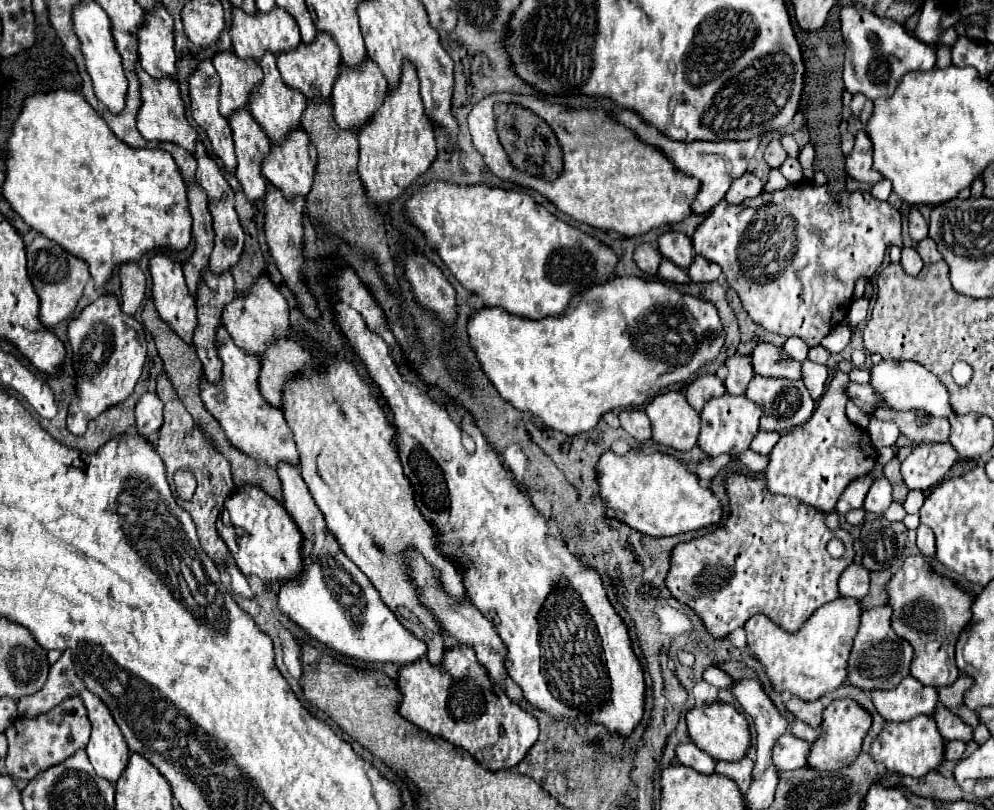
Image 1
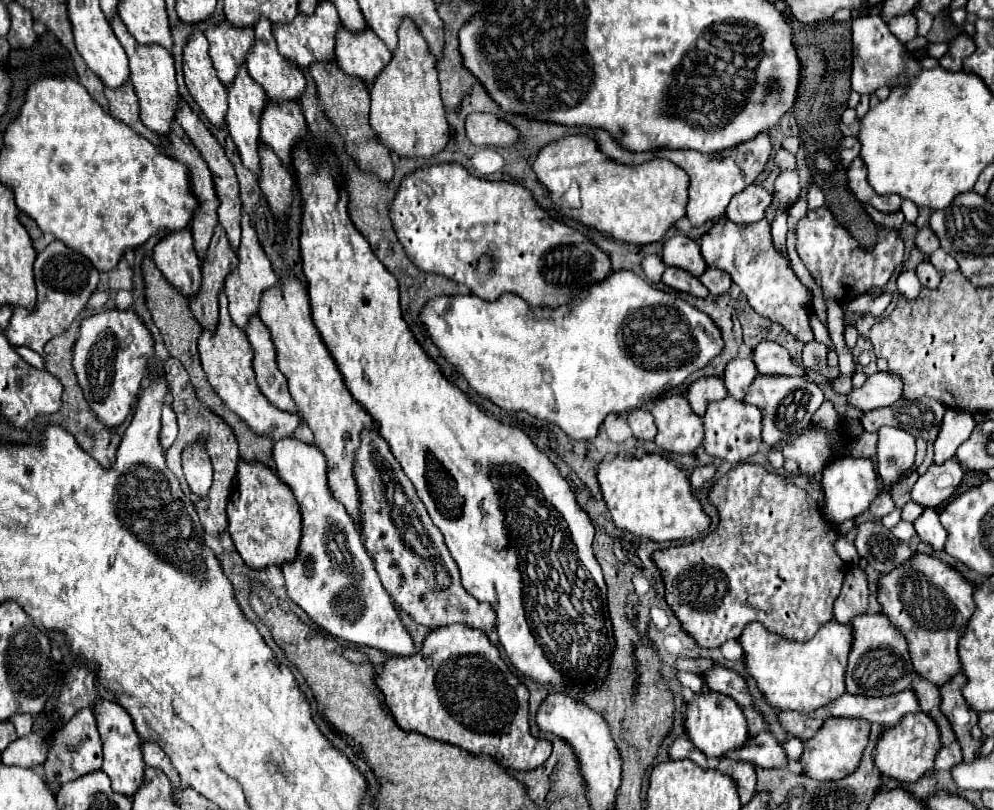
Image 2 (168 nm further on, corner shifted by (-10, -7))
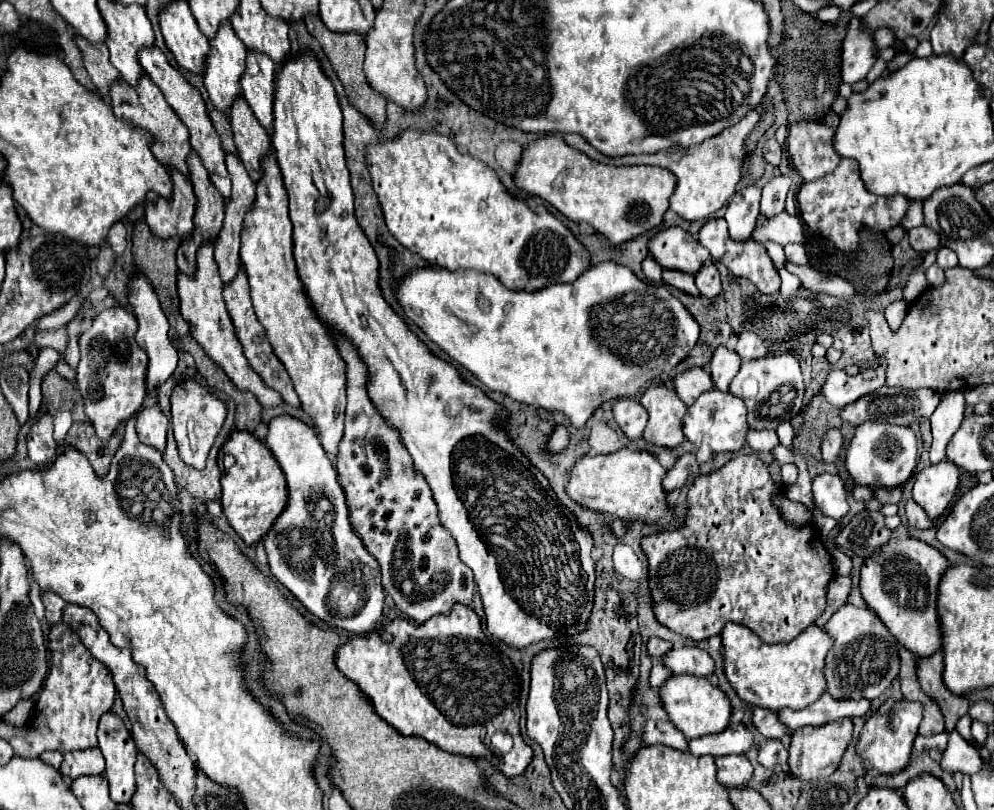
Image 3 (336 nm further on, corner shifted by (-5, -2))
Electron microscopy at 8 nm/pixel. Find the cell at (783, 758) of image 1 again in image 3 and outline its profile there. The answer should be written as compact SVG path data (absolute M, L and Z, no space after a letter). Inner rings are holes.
M729 724L723 732L687 740L687 746L693 756L745 754L753 746L753 734L743 724Z

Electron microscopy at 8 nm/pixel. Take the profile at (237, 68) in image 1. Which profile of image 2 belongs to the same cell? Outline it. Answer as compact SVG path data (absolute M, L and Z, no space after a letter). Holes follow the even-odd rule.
M222 23L208 29L206 39L210 43L210 57L218 71L218 79L224 87L232 87L254 47L254 31L234 31L230 23Z

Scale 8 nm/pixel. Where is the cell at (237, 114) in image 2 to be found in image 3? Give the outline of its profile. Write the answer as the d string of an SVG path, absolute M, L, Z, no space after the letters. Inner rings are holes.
M221 22L221 26L217 28L217 34L213 40L209 40L209 52L205 56L205 88L209 92L209 98L213 100L215 108L221 112L229 112L233 106L233 100L239 96L241 86L239 86L239 78L245 70L245 56L247 56L247 48L243 46L243 42L237 38L231 22Z

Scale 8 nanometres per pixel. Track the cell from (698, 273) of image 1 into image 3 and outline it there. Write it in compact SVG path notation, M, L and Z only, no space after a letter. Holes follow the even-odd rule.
M711 260L705 262L705 266L695 274L695 282L697 282L701 296L705 298L715 298L717 294L721 294L721 278Z

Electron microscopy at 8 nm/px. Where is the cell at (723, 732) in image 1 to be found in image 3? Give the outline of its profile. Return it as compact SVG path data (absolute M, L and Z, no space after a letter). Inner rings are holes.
M671 676L659 688L663 710L667 712L669 720L685 734L685 738L699 738L705 734L717 734L729 726L731 718L731 704L727 696L709 680L697 676Z

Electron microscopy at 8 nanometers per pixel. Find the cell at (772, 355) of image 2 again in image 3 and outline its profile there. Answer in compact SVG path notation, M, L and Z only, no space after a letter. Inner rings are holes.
M741 332L741 334L737 336L735 352L737 352L743 360L753 360L753 358L765 356L767 346L765 346L765 342L763 342L757 334L753 334L753 332Z

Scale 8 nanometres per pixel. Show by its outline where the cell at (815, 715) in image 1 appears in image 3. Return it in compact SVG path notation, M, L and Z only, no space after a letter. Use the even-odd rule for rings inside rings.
M755 706L751 720L761 736L777 738L777 740L785 738L785 726L781 726L781 722L777 720L777 714L773 710L765 710L765 708Z

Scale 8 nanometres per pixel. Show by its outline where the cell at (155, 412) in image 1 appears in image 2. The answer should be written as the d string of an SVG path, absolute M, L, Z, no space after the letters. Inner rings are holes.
M164 405L162 409L162 431L160 431L160 443L164 449L168 449L178 433L178 425L176 425L176 415L172 411L170 405Z

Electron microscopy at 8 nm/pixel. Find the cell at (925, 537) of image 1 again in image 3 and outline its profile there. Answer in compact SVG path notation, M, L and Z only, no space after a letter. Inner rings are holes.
M913 498L905 502L905 514L907 514L907 522L911 528L931 528L933 526L933 520L929 520L925 510Z

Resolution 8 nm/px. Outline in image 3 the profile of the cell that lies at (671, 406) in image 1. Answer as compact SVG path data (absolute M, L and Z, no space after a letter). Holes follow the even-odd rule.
M649 386L639 402L649 414L647 428L643 430L645 442L675 448L685 440L681 434L681 418L685 416L687 406L679 400L675 390L667 386Z

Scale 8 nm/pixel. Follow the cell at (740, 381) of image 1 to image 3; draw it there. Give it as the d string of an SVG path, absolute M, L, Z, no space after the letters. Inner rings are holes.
M717 346L709 362L709 372L715 388L727 392L729 382L733 380L733 374L737 374L739 366L741 366L741 358L733 350L729 350L727 346Z

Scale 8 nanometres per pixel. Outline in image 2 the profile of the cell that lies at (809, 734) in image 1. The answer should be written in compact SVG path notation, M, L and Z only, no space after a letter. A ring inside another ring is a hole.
M788 737L784 747L786 747L786 753L790 755L790 761L798 761L802 751L804 751L804 741L798 737Z

